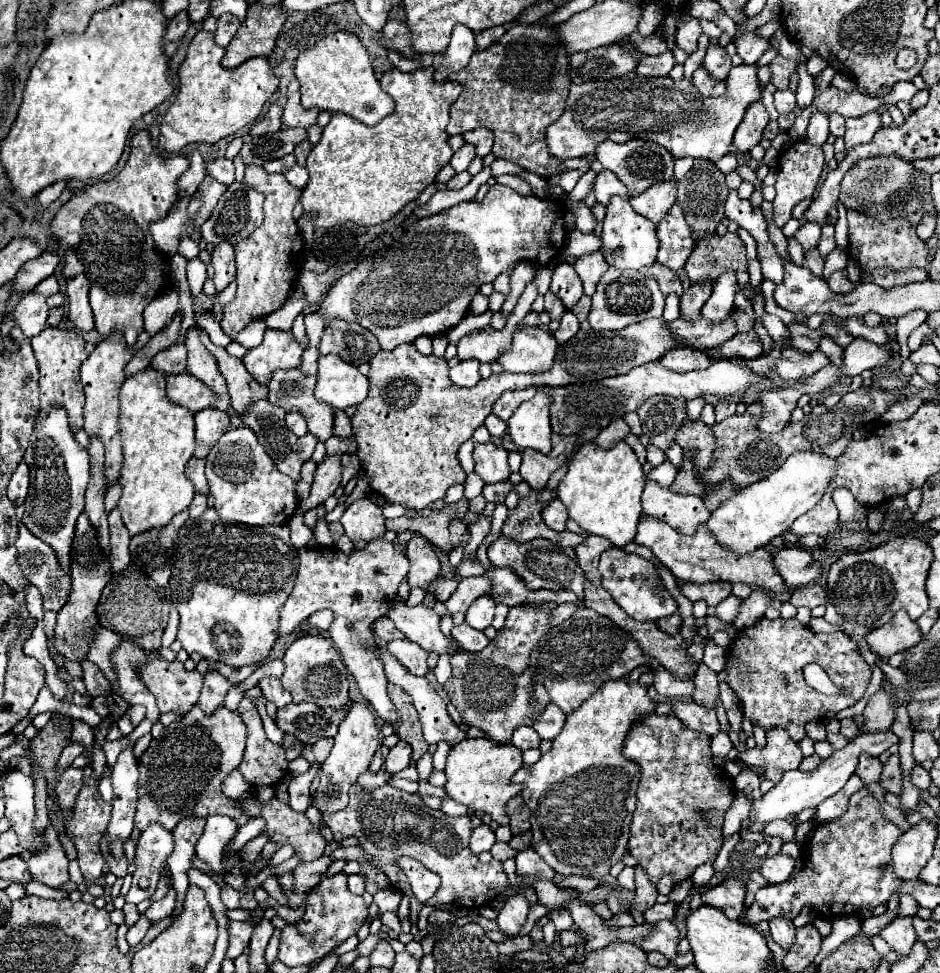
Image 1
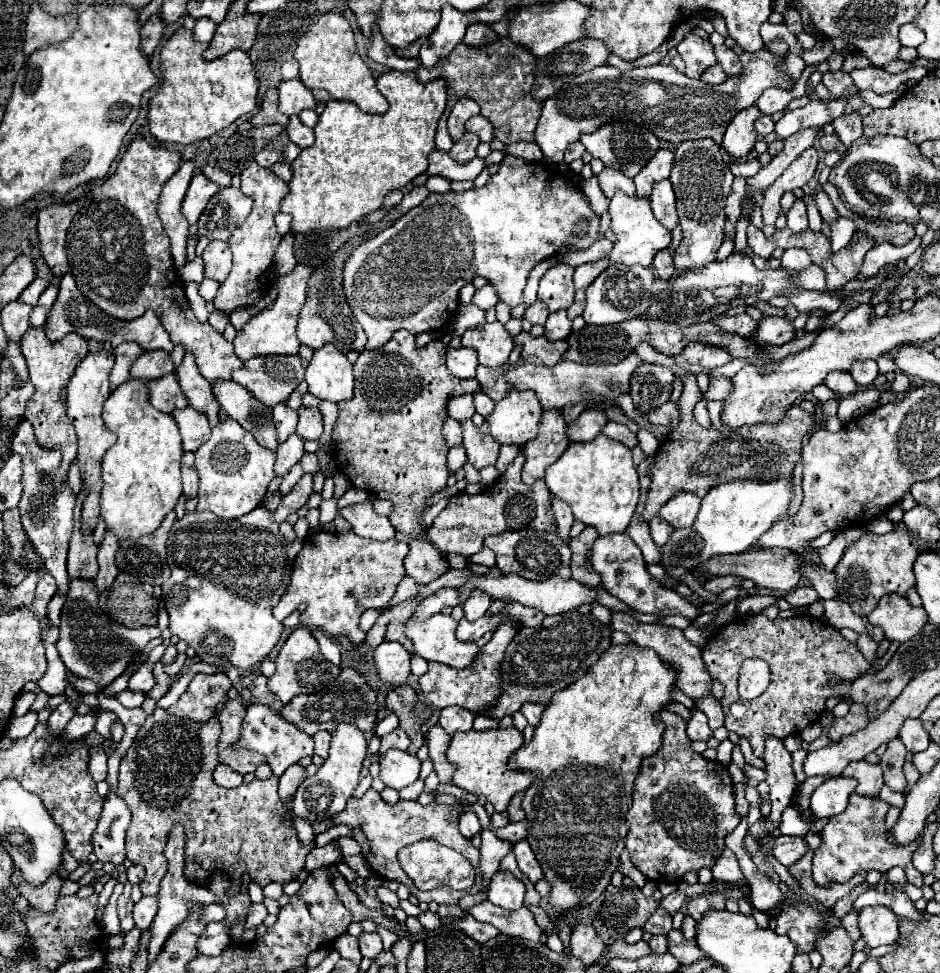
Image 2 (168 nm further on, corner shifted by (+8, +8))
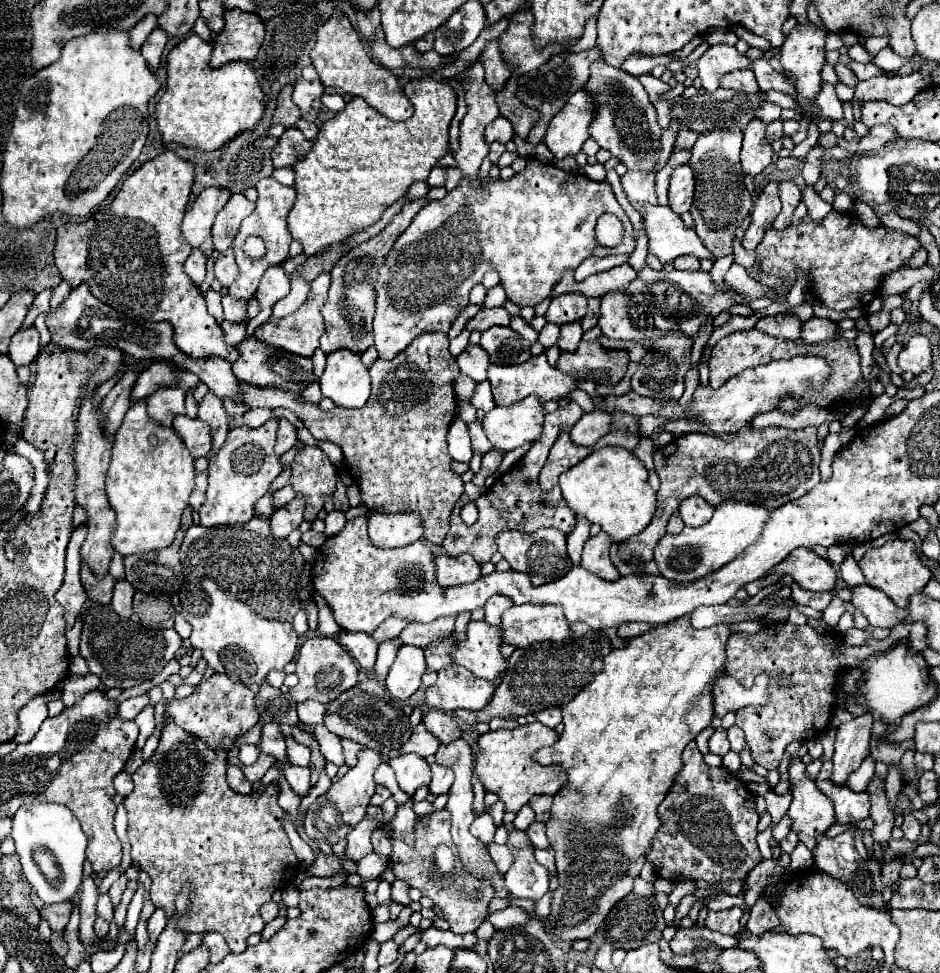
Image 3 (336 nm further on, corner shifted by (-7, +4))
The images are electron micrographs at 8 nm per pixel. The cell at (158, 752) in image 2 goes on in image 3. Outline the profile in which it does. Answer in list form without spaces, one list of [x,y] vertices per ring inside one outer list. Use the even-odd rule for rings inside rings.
[[[167,719],[157,751],[133,773],[135,789],[125,797],[125,809],[129,815],[127,833],[131,839],[131,859],[153,881],[149,889],[153,905],[163,907],[167,915],[171,915],[181,885],[191,883],[193,897],[187,915],[181,919],[181,927],[187,929],[187,933],[217,931],[225,935],[233,953],[243,953],[247,937],[261,933],[265,927],[259,913],[261,905],[271,901],[275,891],[281,891],[293,881],[293,875],[297,873],[297,857],[289,839],[281,831],[277,787],[270,784],[257,797],[239,795],[227,785],[226,770],[227,758],[223,749],[209,749],[199,737],[193,737]]]

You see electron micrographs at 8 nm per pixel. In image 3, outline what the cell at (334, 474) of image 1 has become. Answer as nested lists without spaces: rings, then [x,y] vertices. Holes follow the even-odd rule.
[[[295,497],[281,509],[277,509],[271,517],[271,533],[275,537],[285,539],[293,529],[297,529],[303,523],[303,513],[305,513],[305,499]]]

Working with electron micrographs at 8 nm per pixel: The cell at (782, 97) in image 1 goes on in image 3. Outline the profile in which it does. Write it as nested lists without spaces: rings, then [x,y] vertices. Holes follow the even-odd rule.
[[[765,103],[763,109],[759,109],[759,113],[755,117],[761,119],[761,121],[765,121],[765,123],[771,123],[771,121],[775,121],[775,119],[781,117],[781,107],[777,103]]]

